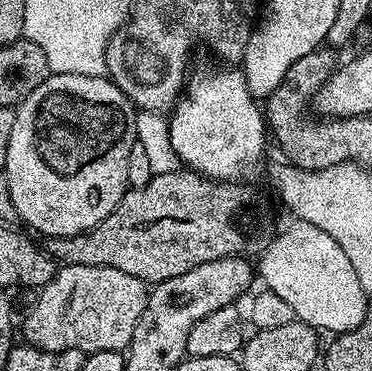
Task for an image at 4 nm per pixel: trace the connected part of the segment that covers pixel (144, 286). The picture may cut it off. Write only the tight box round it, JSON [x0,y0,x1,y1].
[21,266,148,355]

